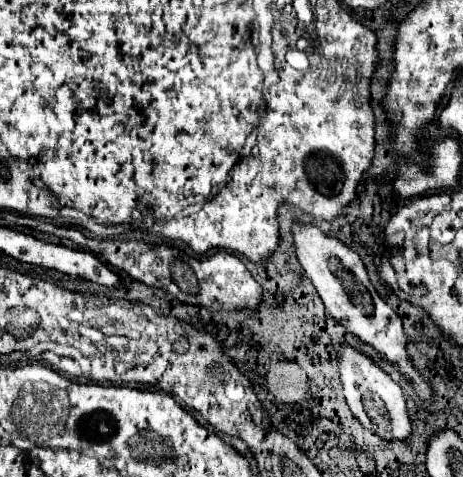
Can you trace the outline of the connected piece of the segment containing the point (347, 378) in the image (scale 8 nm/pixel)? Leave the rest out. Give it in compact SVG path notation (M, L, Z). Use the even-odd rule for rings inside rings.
M341 343L339 345L339 379L343 385L343 393L347 399L347 405L351 409L351 413L373 433L377 433L381 439L385 441L393 441L393 439L409 439L411 435L411 421L407 415L407 407L405 407L405 395L403 389L367 355L363 355L359 349ZM367 395L373 395L379 399L379 403L383 405L381 409L367 409L367 405L363 403Z

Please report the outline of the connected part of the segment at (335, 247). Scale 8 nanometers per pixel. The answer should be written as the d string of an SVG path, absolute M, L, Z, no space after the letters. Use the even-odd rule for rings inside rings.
M295 221L293 227L291 227L291 233L293 233L293 241L295 241L297 261L301 263L305 275L315 285L319 297L325 303L327 313L331 317L335 317L347 331L357 335L361 341L373 345L385 359L397 363L403 377L413 383L417 395L423 397L423 399L429 399L433 395L433 391L429 387L429 381L425 381L419 375L419 371L411 367L409 355L405 351L407 337L403 333L401 317L375 291L375 287L369 281L369 275L367 275L367 269L365 269L361 257L351 247L341 243L337 237L331 237L331 235L323 233L313 223Z

